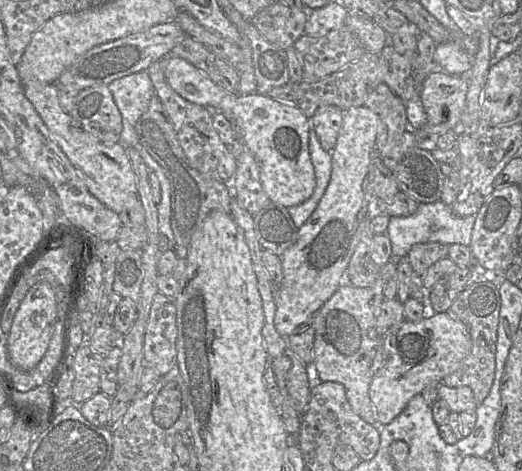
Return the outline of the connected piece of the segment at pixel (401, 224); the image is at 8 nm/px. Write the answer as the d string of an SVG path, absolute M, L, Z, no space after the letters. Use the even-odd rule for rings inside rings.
M440 199L433 203L419 204L416 211L406 217L390 217L386 235L391 241L392 255L406 256L413 245L439 242L448 245L468 246L471 242L476 215L457 216Z

